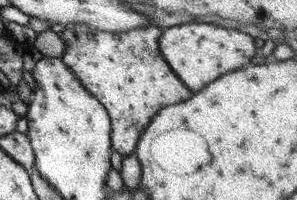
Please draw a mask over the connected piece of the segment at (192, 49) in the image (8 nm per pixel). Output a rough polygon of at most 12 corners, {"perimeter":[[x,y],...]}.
{"perimeter":[[187,22],[158,48],[195,93],[249,64],[247,33]]}

